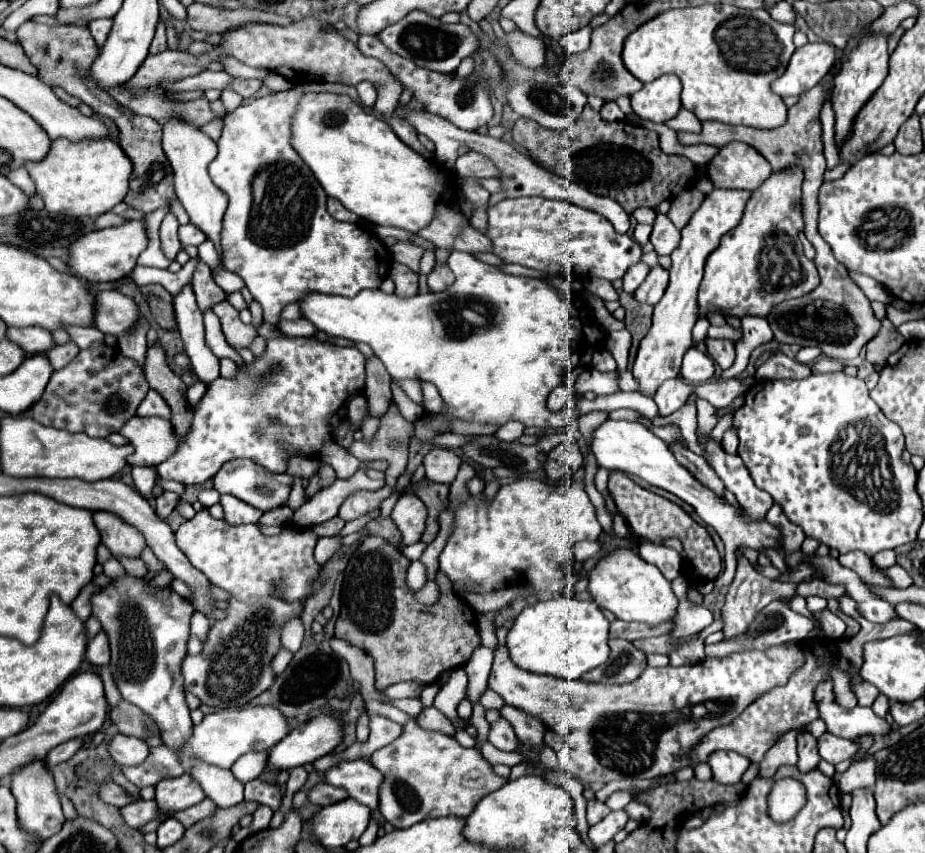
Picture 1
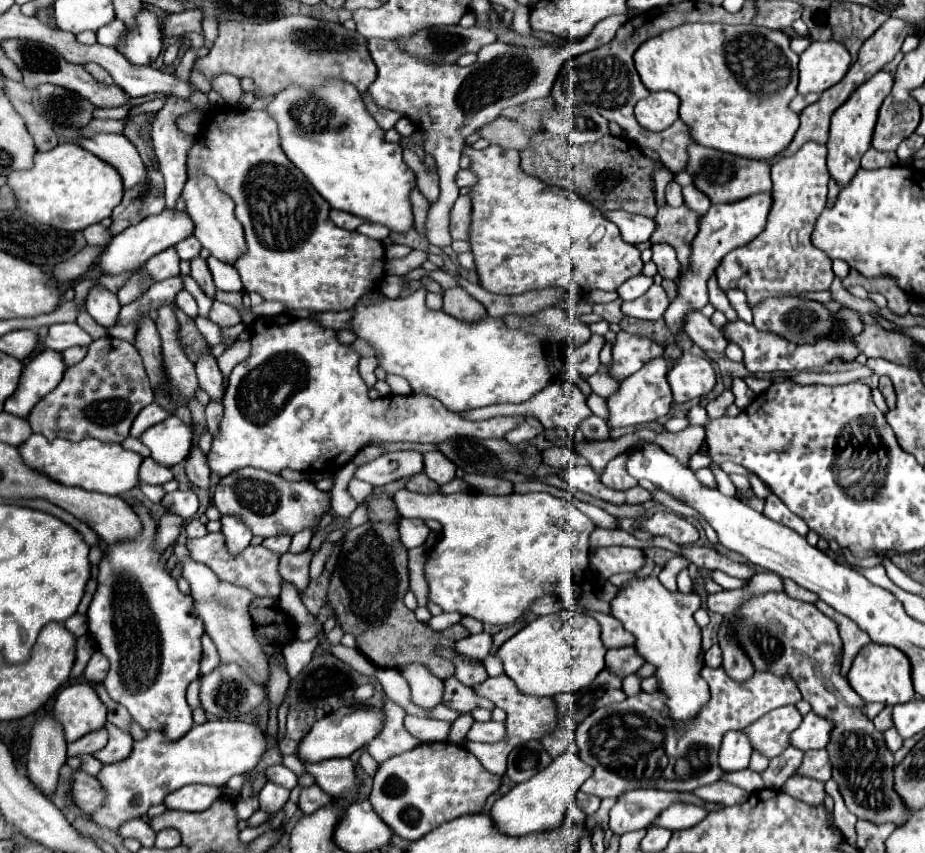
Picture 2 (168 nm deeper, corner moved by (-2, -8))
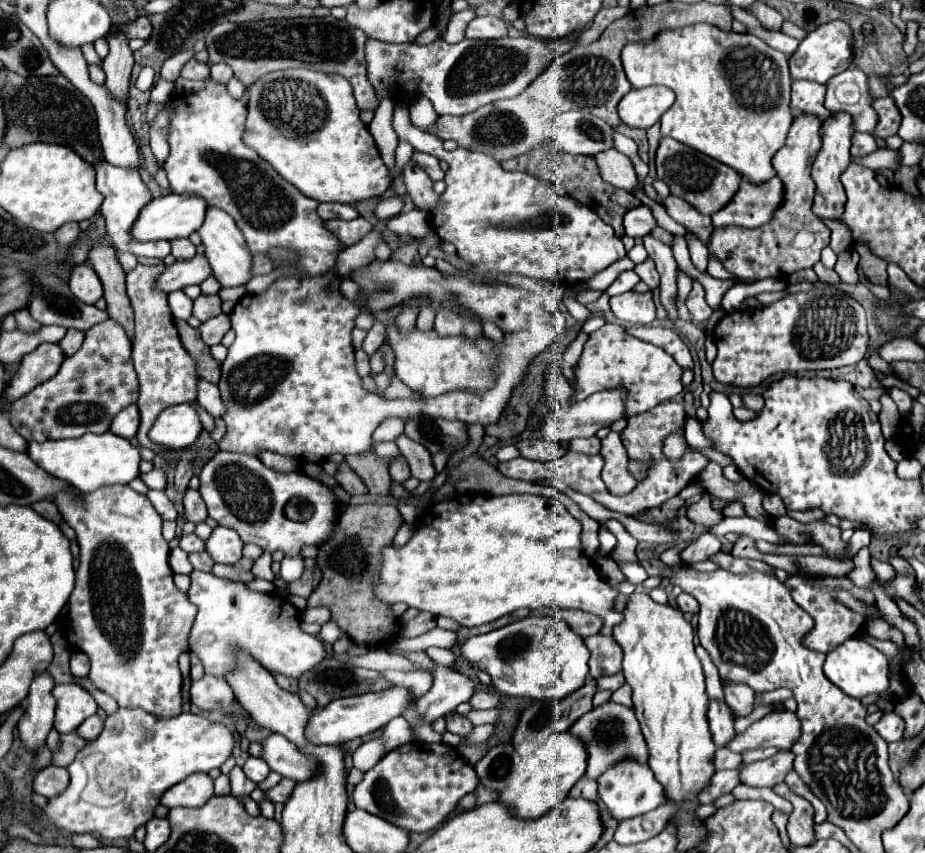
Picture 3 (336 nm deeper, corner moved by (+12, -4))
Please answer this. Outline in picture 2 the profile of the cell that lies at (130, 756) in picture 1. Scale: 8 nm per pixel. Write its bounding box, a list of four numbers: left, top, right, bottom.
[94,723,132,763]

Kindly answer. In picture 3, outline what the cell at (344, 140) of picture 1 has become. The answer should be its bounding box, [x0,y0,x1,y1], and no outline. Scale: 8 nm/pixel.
[244,69,390,203]

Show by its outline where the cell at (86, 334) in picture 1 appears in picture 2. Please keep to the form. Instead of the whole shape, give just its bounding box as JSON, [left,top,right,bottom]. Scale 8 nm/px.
[44,323,92,351]

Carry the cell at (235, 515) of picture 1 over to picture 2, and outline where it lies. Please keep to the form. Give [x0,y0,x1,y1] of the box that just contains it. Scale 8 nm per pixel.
[222,517,252,555]

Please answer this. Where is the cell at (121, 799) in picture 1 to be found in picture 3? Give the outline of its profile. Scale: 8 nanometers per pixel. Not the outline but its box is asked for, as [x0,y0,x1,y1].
[34,767,70,797]

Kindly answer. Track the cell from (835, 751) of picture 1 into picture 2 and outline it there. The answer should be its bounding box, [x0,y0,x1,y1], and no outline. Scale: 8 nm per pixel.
[796,749,832,783]

